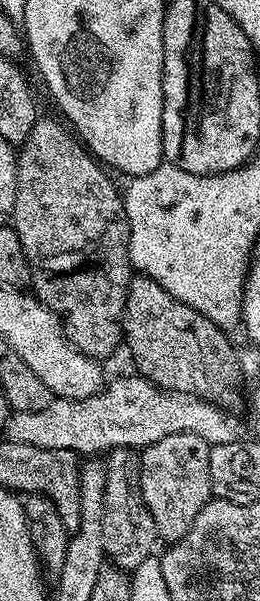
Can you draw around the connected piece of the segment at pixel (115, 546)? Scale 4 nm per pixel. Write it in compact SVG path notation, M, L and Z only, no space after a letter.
M132 447L111 450L108 461L103 462L106 471L106 495L102 515L102 543L107 560L125 571L134 571L147 557L153 556L152 549L158 542L154 519L144 502L140 486L140 459Z

